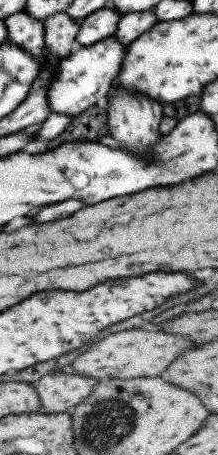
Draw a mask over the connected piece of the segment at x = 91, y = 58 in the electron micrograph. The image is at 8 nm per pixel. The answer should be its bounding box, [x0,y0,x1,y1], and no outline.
[46,35,126,117]

